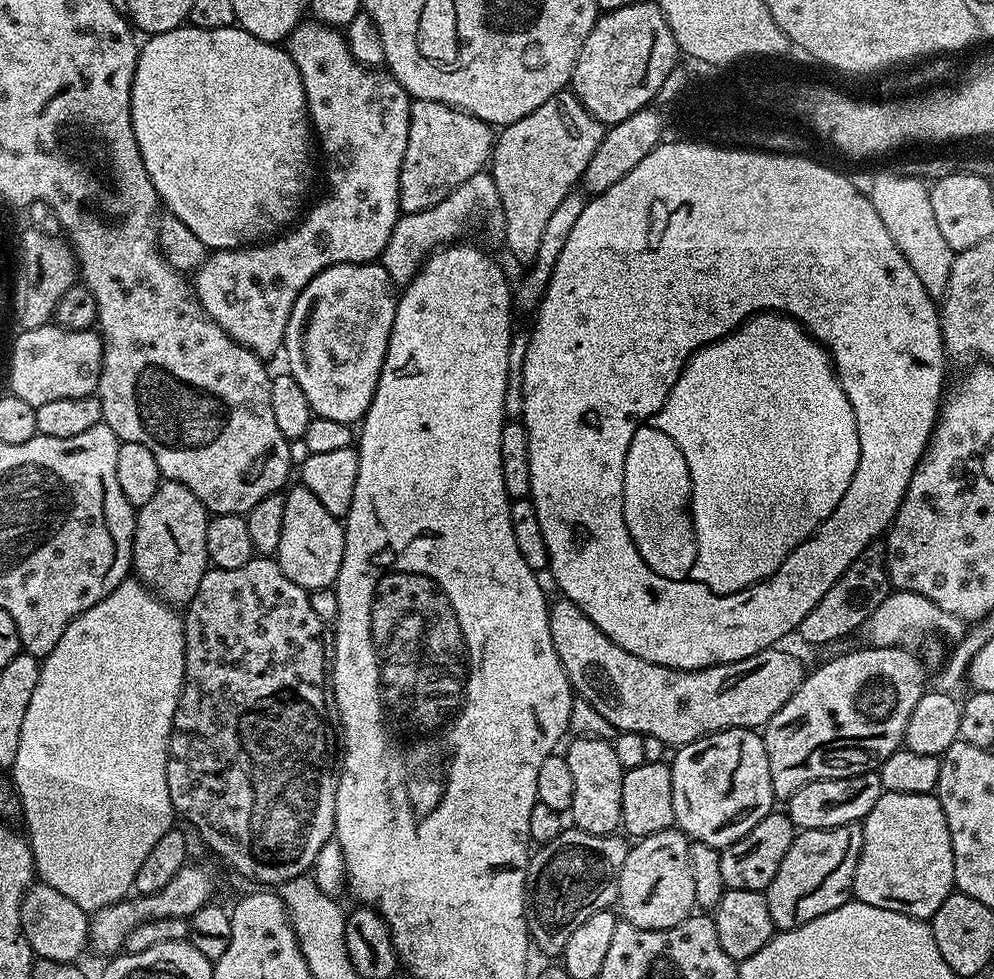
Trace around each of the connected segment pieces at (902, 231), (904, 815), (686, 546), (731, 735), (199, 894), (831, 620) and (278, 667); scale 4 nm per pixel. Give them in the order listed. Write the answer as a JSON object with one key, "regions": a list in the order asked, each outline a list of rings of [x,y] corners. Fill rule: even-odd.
{"regions":[[[[880,176],[872,184],[870,199],[878,218],[882,218],[882,226],[890,230],[890,238],[902,250],[906,262],[914,266],[914,274],[918,274],[922,286],[926,286],[933,298],[943,297],[946,282],[950,282],[950,266],[954,255],[952,248],[942,238],[942,230],[938,230],[938,222],[934,218],[934,210],[930,206],[930,188],[918,176]]],[[[881,791],[878,802],[874,802],[870,814],[864,816],[862,827],[862,850],[858,866],[854,870],[852,896],[864,904],[878,906],[882,910],[894,910],[898,914],[912,916],[915,920],[931,921],[938,906],[946,902],[946,898],[952,895],[956,887],[950,829],[937,797],[932,794]]],[[[651,422],[641,424],[630,438],[622,482],[622,510],[626,530],[646,562],[648,569],[661,578],[686,580],[692,575],[696,557],[696,535],[692,529],[690,501],[692,483],[674,438],[662,434]]],[[[727,728],[679,745],[675,752],[676,757],[670,760],[675,827],[685,836],[712,848],[725,848],[738,842],[742,834],[750,834],[773,811],[777,797],[770,782],[764,737],[759,731]]],[[[189,862],[184,865],[182,870],[178,870],[178,874],[174,874],[174,878],[170,878],[170,882],[166,882],[162,891],[149,896],[136,894],[131,899],[125,898],[118,904],[111,904],[91,913],[88,925],[88,939],[91,947],[93,949],[96,947],[100,952],[112,952],[108,954],[119,953],[124,947],[130,930],[134,930],[134,926],[154,918],[182,918],[188,920],[196,911],[202,910],[203,907],[213,903],[212,895],[215,892],[216,880],[212,877],[211,870],[203,868],[202,865],[195,864],[195,862]]],[[[874,542],[846,568],[834,586],[822,594],[818,606],[814,606],[814,610],[802,618],[798,636],[808,644],[832,644],[851,632],[859,633],[866,618],[870,618],[870,614],[874,614],[874,610],[886,602],[889,591],[887,547],[883,543]]],[[[254,558],[246,562],[246,566],[238,566],[234,570],[209,567],[202,582],[198,582],[198,594],[194,594],[183,613],[184,685],[172,723],[166,766],[166,786],[170,790],[170,802],[175,815],[192,823],[193,830],[204,839],[205,846],[214,855],[221,856],[238,875],[245,876],[248,880],[257,880],[260,883],[257,885],[260,886],[279,886],[290,878],[305,875],[316,863],[318,850],[330,843],[336,831],[334,798],[340,781],[338,732],[330,715],[330,696],[326,691],[326,673],[330,668],[330,656],[326,645],[330,640],[330,632],[322,618],[314,614],[308,593],[309,589],[290,582],[290,578],[282,574],[275,559]]]]}

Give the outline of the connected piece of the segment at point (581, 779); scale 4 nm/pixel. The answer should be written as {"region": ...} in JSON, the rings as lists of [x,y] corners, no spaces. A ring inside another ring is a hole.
{"region":[[[577,735],[566,749],[570,775],[574,777],[574,802],[570,817],[579,831],[591,836],[611,836],[621,827],[622,778],[625,769],[618,762],[615,746],[598,737]]]}

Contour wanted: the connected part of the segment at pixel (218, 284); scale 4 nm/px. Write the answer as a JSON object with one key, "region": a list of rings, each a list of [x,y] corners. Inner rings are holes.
{"region":[[[315,18],[305,19],[288,35],[286,51],[294,66],[298,66],[298,74],[302,74],[308,119],[315,139],[332,159],[332,173],[328,176],[332,193],[321,204],[314,205],[304,221],[301,219],[295,227],[277,235],[271,242],[213,251],[205,255],[202,266],[194,273],[194,295],[204,307],[204,313],[222,326],[222,330],[226,330],[234,342],[246,346],[261,358],[269,358],[283,349],[290,310],[294,310],[298,294],[302,294],[302,290],[319,272],[332,264],[370,264],[379,261],[382,250],[386,250],[386,242],[390,240],[396,220],[402,215],[398,182],[412,109],[408,92],[391,72],[365,68],[352,57],[343,31],[339,28],[322,24]]]}

